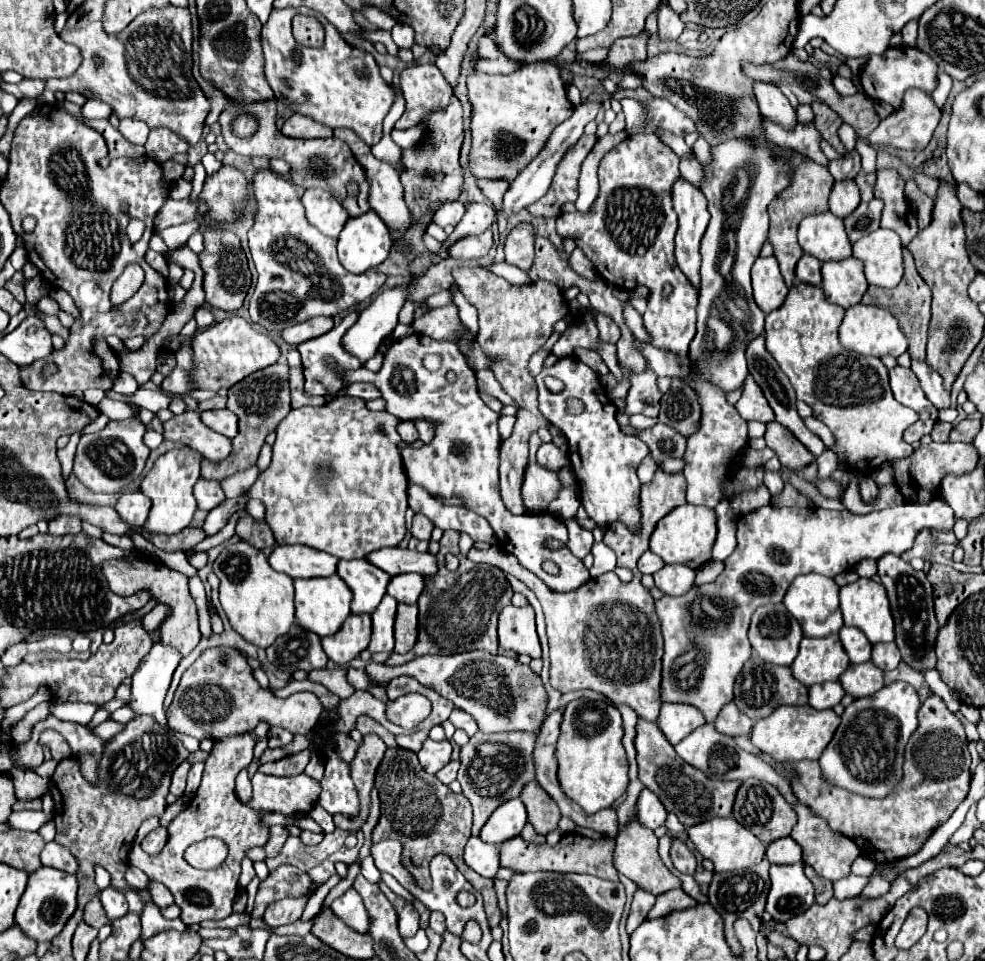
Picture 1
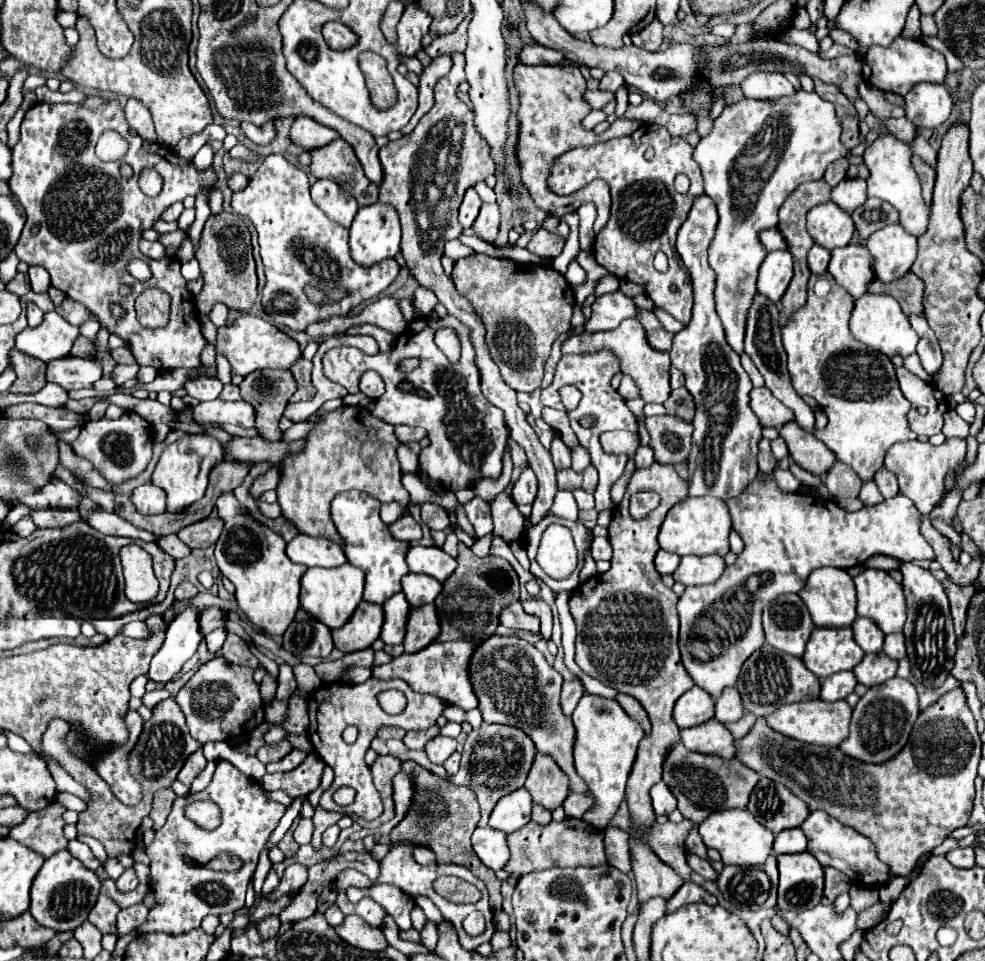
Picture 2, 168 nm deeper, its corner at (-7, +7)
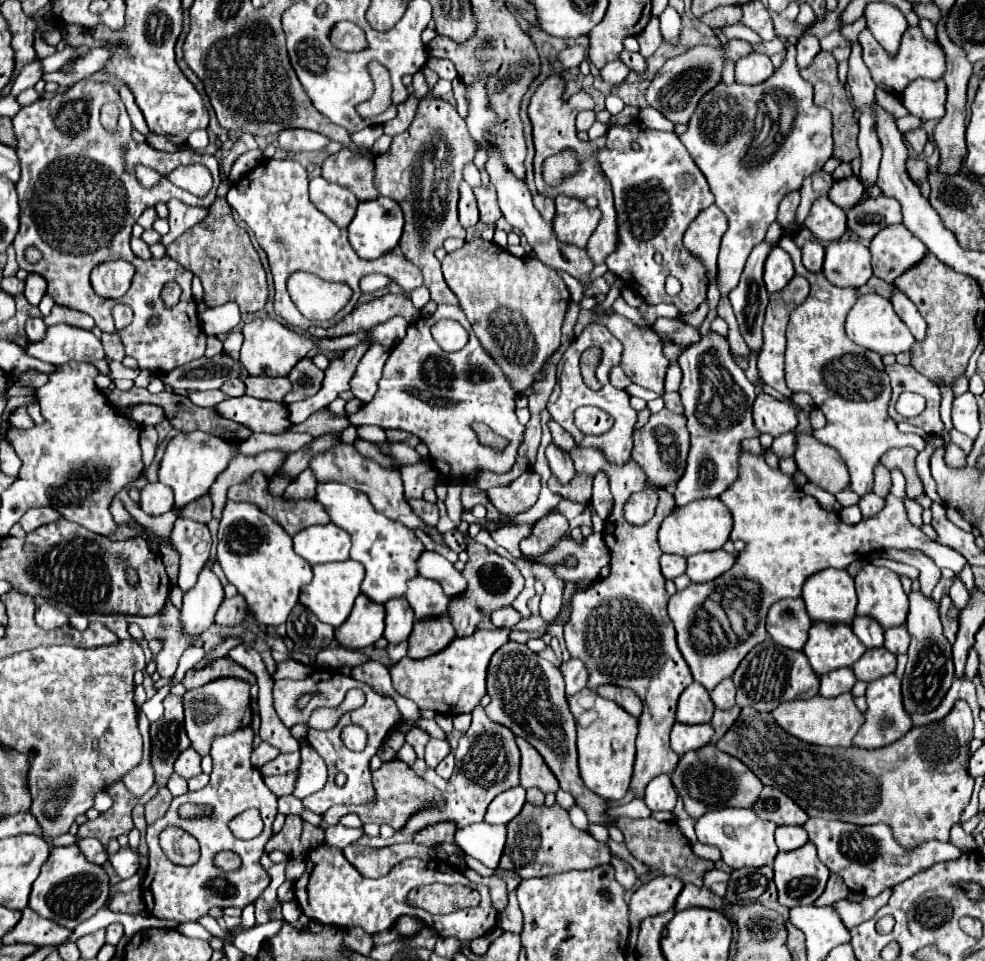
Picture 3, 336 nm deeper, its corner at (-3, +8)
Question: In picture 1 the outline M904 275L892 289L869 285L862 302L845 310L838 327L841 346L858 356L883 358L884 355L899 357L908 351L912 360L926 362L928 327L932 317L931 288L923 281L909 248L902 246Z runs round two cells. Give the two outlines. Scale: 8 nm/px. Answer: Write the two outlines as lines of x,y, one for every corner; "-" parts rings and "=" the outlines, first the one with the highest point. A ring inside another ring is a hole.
902,246
902,259
904,264
902,281
892,289
869,285
863,295
862,303
865,305
875,305
885,309
885,311
889,311
897,319
901,331
908,340
908,353
912,360
926,362
928,327
932,317
932,292
931,288
917,272
914,257
906,246
=
862,302
845,310
838,327
838,339
841,346
858,356
883,358
884,355
893,355
896,358
908,351
908,340
901,331
897,319
881,307
865,305

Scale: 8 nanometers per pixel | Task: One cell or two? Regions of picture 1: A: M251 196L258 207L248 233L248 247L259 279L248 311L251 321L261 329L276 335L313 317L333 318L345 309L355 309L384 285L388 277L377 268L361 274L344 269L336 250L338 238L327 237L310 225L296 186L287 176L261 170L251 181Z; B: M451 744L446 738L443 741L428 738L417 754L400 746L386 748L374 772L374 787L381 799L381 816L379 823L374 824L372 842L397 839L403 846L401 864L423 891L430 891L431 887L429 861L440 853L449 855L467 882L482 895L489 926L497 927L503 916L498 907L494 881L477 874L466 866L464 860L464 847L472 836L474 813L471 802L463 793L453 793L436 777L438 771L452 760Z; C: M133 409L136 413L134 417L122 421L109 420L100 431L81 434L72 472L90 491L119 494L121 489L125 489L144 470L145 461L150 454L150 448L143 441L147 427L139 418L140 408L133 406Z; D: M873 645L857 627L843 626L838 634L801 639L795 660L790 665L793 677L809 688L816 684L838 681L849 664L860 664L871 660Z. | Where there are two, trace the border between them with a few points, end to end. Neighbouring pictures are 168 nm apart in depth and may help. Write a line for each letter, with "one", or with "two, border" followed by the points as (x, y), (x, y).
A: one
B: two, border (417, 754), (420, 764), (429, 773), (435, 774)
C: one
D: two, border (838, 634), (842, 648), (850, 663)

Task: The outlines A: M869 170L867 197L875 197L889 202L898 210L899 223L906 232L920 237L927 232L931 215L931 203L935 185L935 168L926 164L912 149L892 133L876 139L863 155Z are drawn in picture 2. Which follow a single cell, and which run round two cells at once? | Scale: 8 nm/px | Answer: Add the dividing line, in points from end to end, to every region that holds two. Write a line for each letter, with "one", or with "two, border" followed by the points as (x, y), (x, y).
A: two, border (913, 155), (910, 163), (920, 182), (920, 192), (923, 201), (929, 206)

